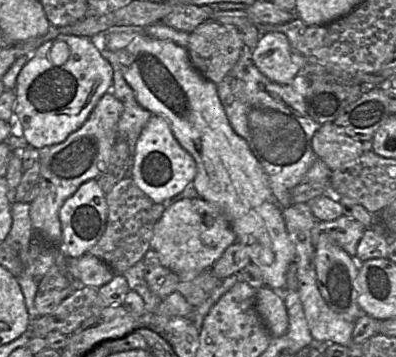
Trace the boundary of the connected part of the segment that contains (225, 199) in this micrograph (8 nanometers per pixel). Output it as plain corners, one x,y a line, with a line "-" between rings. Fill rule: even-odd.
121,26
119,28
112,28
106,33
106,46
107,49
114,52
119,58
119,63
122,64
122,74
127,84
132,88
136,101
152,115
164,117
172,130
172,133
179,144
193,157
196,163
197,173
192,182
192,186
196,189
198,197
202,198
209,203
217,206
222,213
227,217
230,222
231,228
236,235
236,241
246,247
246,251
250,257
251,262
255,264
261,271
265,286
273,289
276,294
282,296
282,291
285,289
287,272
289,266
295,262
296,251
292,242
289,240
286,230
285,222
281,213
281,208
275,202
275,198
272,194
268,177
263,170
261,164
255,158
251,152
246,141
240,137
231,127
225,110
221,104
221,101
217,93
217,85
210,80
203,77
192,65
186,48
181,47
173,42
159,40
153,38
143,32
143,27
138,26

